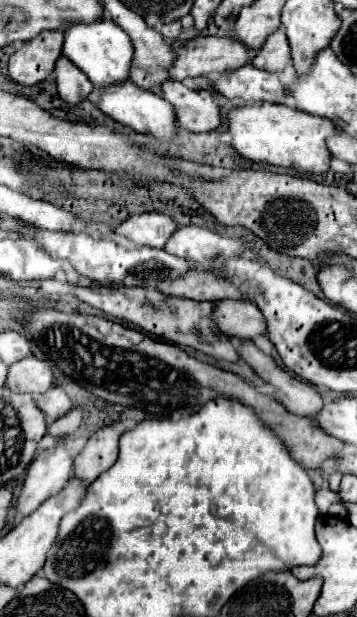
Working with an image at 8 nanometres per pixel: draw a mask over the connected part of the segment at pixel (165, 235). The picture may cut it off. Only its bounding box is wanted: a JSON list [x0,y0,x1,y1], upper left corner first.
[116,212,180,248]

